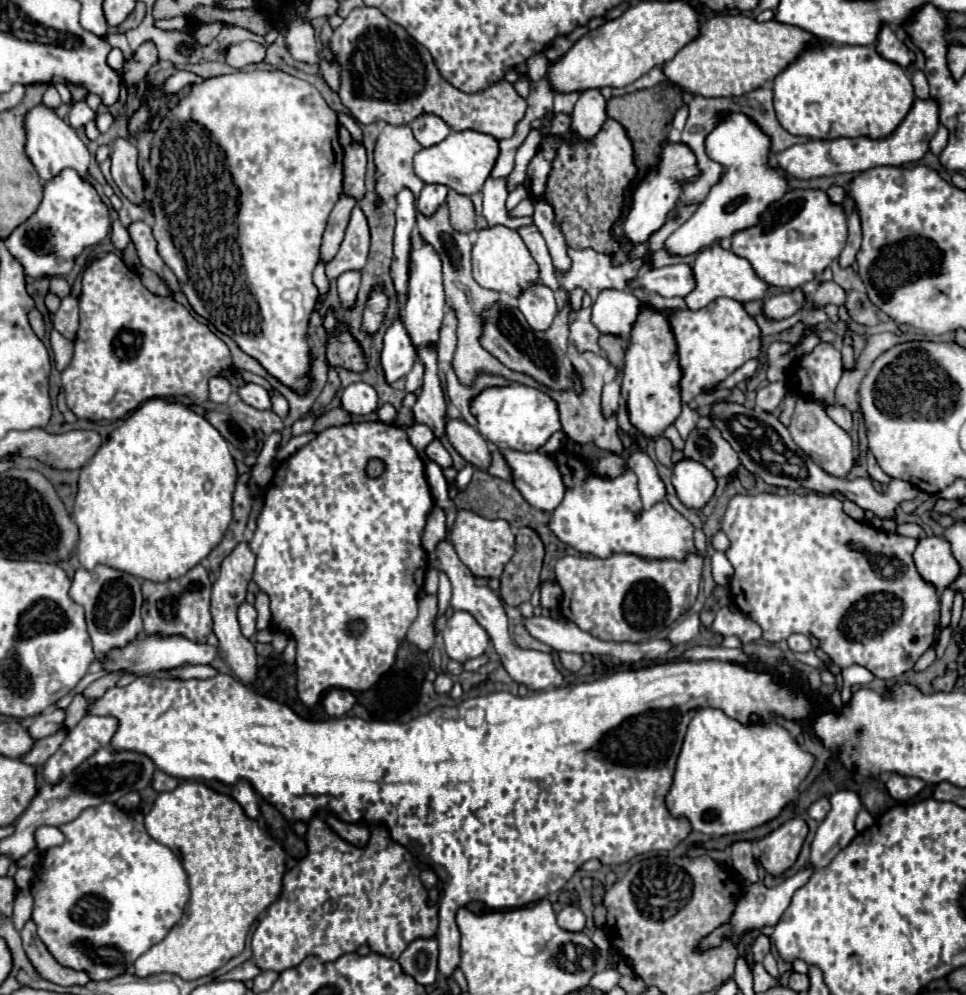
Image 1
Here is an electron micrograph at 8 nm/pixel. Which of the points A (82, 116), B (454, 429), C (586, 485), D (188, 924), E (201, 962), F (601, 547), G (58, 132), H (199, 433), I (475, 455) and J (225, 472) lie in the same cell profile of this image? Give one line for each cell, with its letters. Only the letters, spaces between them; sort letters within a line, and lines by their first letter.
A
B I
C F
D E
G
H J

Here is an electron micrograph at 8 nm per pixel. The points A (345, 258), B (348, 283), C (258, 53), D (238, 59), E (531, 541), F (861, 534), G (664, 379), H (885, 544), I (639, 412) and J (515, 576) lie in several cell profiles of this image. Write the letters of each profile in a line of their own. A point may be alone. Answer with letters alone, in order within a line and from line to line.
A
B
C D
E J
F H
G I

